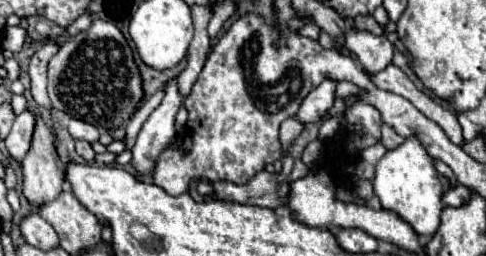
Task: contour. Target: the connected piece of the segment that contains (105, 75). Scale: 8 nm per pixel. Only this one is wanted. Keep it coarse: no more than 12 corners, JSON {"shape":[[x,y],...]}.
{"shape":[[111,21],[61,45],[49,97],[115,131],[145,97],[127,39]]}

